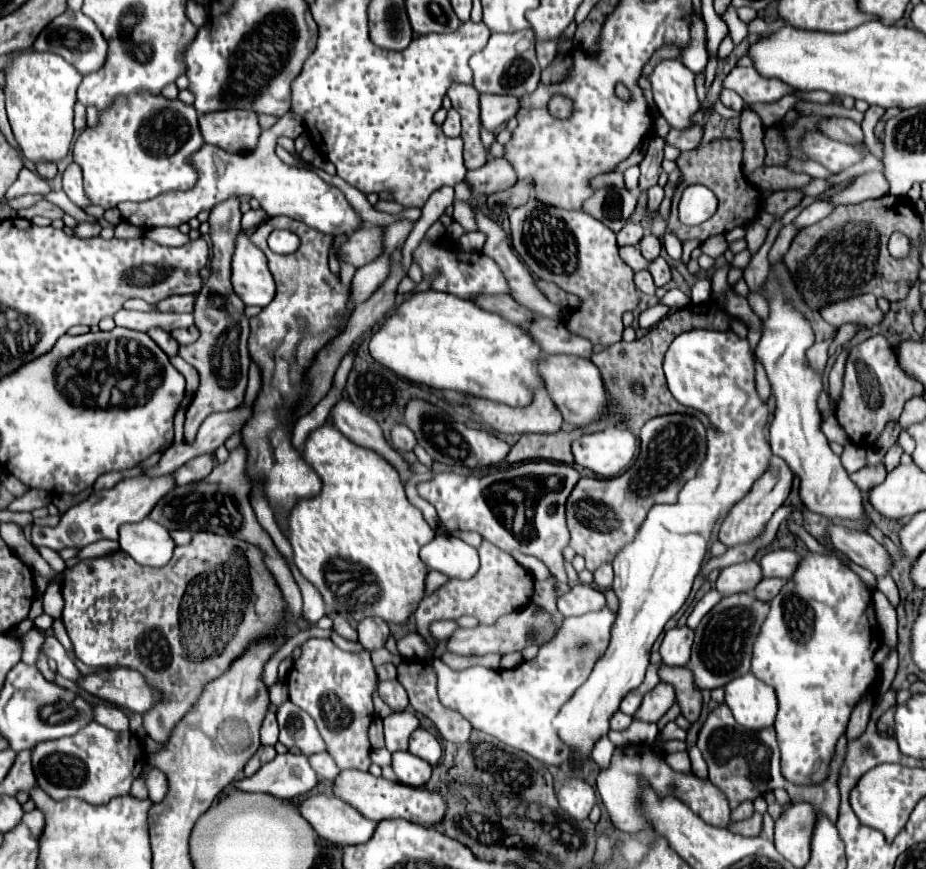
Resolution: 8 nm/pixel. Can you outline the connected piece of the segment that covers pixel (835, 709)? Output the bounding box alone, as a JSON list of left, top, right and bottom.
[751,553,883,785]

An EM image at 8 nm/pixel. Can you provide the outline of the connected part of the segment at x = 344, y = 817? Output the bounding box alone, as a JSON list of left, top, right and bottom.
[297,793,377,845]

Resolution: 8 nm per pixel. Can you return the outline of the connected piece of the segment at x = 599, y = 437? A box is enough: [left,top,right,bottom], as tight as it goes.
[571,427,637,477]

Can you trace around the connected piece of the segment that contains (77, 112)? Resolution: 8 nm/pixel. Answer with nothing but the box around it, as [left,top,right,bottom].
[74,102,85,133]

